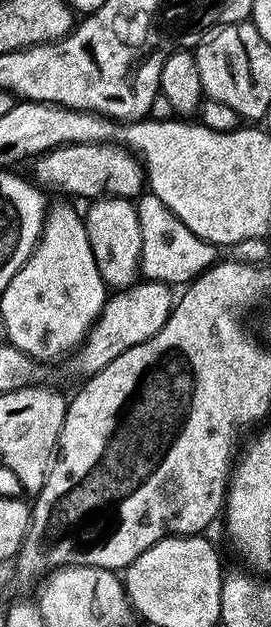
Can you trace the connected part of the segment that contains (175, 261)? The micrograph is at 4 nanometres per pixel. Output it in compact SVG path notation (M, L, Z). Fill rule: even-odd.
M146 195L141 198L140 216L142 218L140 273L145 280L162 281L171 287L182 287L219 260L219 250L209 241L200 239L190 231L158 197Z

